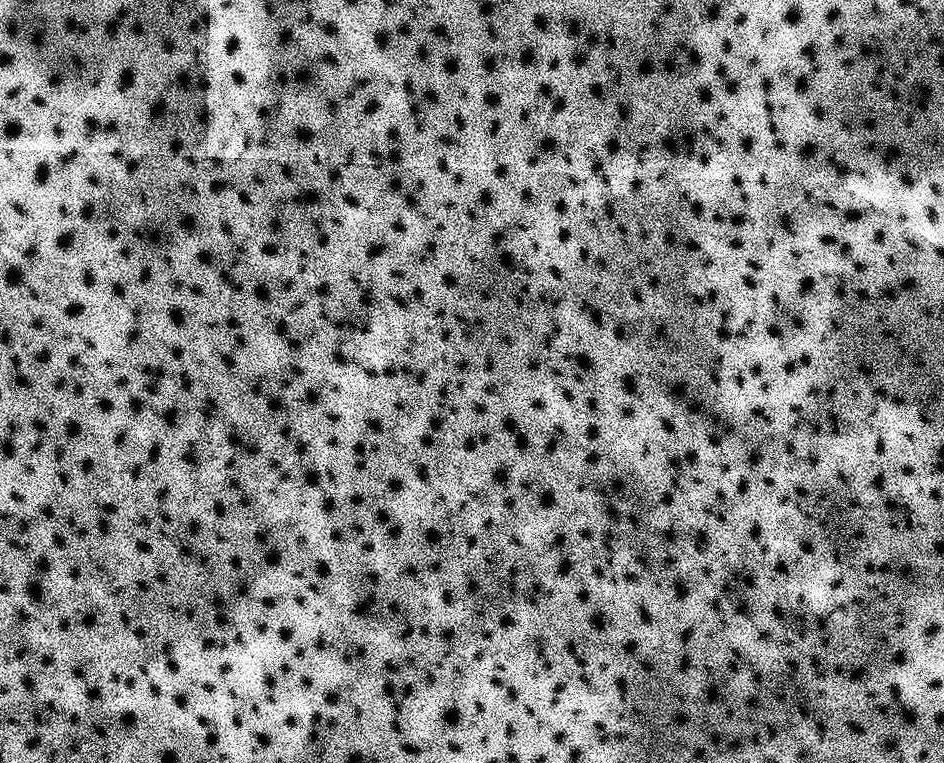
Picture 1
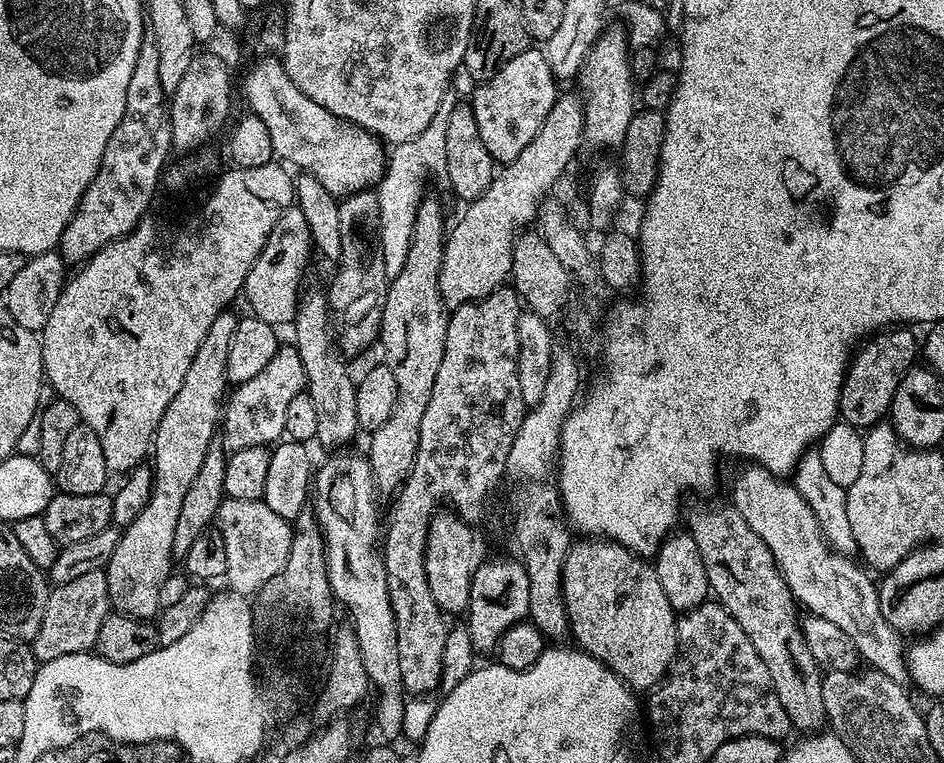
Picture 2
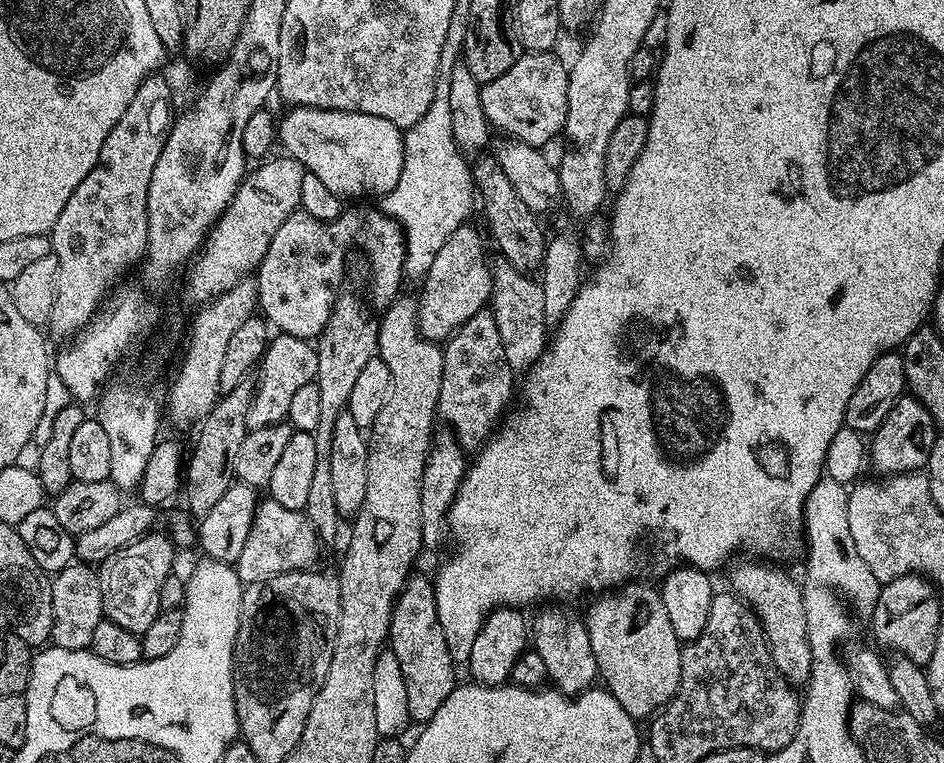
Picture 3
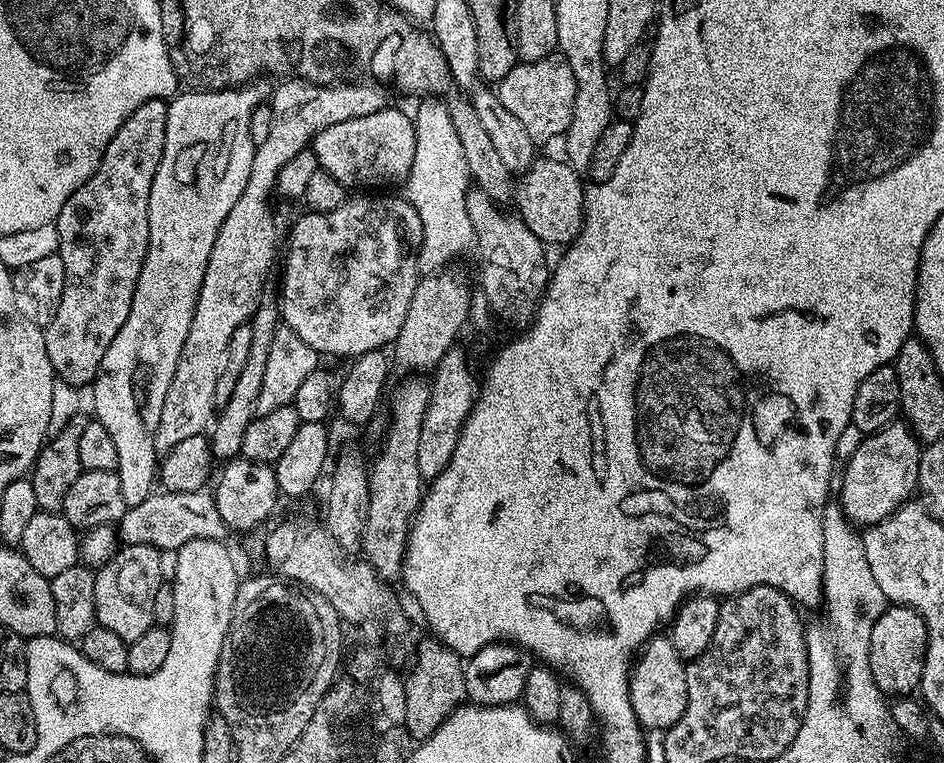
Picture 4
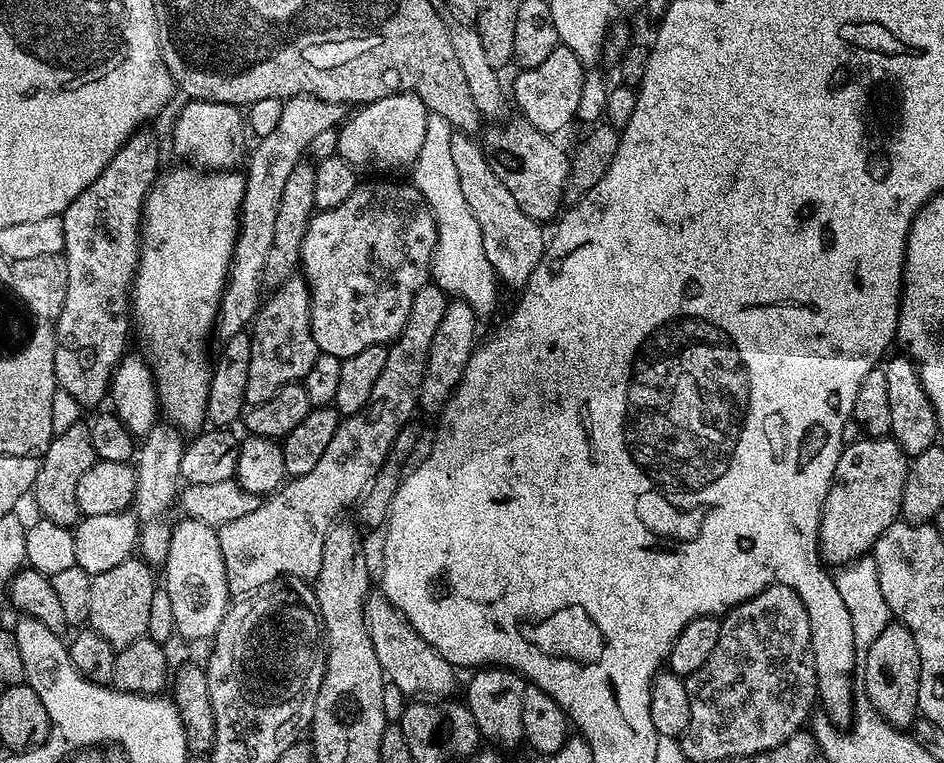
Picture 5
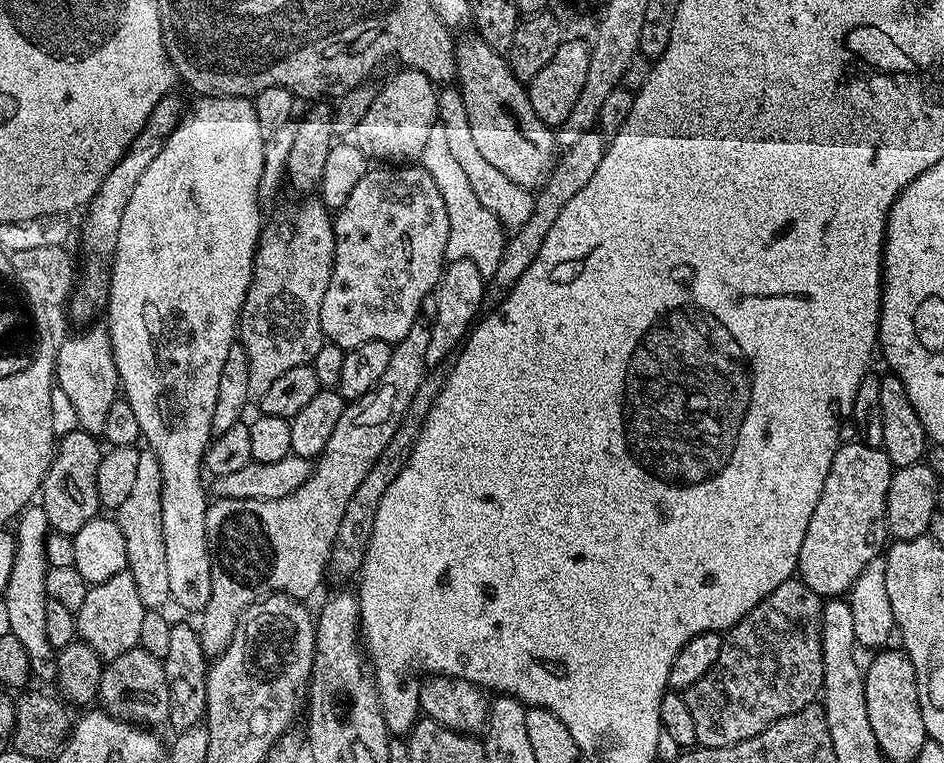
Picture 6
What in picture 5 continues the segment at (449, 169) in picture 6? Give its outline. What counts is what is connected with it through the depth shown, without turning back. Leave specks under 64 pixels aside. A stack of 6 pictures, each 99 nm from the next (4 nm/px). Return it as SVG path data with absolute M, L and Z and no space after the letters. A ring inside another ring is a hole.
M429 113L422 150L412 167L412 182L426 198L435 216L436 246L432 256L431 281L449 295L464 300L478 318L484 318L496 308L496 299L500 296L496 289L498 279L494 266L482 252L483 242L478 222L475 221L474 214L470 214L465 196L460 196L462 186L459 185L458 170L455 169L450 151L453 135L453 126L446 118Z

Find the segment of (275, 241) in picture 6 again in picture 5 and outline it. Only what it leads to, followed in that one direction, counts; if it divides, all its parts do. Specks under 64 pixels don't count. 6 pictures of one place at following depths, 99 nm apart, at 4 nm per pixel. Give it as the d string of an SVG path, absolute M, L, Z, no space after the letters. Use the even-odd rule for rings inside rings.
M295 274L263 301L256 319L250 325L252 349L250 350L250 379L246 381L245 405L261 404L274 398L287 384L303 381L314 366L320 347L314 342L310 318L308 281Z

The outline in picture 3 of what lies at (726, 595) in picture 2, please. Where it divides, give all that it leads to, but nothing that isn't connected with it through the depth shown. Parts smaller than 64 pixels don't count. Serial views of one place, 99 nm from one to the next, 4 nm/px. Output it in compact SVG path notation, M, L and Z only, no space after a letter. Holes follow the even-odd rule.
M737 559L731 565L732 573L728 576L729 582L732 583L729 584L731 591L750 605L756 617L760 619L764 637L768 640L768 648L772 651L772 660L789 684L807 685L812 670L812 650L806 626L804 589L799 583L796 585L795 578L787 576L782 569L775 568L772 564L763 564L760 561L763 559L752 559L756 560Z

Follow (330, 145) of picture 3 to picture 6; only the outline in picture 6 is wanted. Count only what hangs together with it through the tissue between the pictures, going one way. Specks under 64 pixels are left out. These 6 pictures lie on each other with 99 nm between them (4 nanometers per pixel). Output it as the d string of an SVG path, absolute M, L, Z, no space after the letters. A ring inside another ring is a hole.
M413 68L400 70L377 91L366 118L358 122L354 133L354 142L358 150L368 157L369 161L380 162L383 156L402 156L403 161L416 162L421 159L429 137L431 127L438 122L436 114L437 89L433 81L426 78L424 72Z

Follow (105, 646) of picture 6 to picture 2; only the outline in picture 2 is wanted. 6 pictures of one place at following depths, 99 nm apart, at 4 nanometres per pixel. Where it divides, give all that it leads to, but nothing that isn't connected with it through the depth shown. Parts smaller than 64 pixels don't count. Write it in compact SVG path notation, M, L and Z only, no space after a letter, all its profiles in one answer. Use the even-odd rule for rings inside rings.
M232 310L222 311L214 318L210 330L206 330L206 338L202 338L202 346L198 346L198 354L194 354L194 362L190 362L190 370L186 370L186 378L182 378L178 394L174 394L174 402L166 406L166 414L162 414L162 422L158 422L156 439L151 447L154 455L150 467L154 479L150 502L146 502L134 522L121 531L120 541L114 546L114 554L106 565L112 608L127 616L152 620L161 609L161 587L167 576L174 572L174 530L182 500L201 470L207 448L217 437L222 420L222 409L226 404L224 388L229 387L226 358L230 354L237 319L237 313Z

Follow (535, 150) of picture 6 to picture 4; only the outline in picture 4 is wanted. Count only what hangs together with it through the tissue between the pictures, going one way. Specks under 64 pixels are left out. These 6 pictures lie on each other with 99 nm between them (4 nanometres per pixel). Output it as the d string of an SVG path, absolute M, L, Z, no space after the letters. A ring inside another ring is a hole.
M537 158L519 177L514 188L515 211L543 244L566 246L575 240L584 222L584 194L581 173L576 172L563 159L543 160Z

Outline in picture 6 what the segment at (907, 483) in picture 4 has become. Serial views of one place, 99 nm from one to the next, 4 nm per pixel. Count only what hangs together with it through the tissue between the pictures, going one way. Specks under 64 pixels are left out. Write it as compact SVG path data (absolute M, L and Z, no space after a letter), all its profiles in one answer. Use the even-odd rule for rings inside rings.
M855 442L841 444L836 449L830 462L830 474L826 474L826 482L818 498L818 506L814 506L814 514L810 514L810 526L806 526L806 538L802 538L802 550L796 563L798 579L810 586L814 594L821 598L843 597L852 591L858 574L862 574L868 563L881 555L890 536L886 522L886 494L890 490L893 471L890 458L883 448Z

